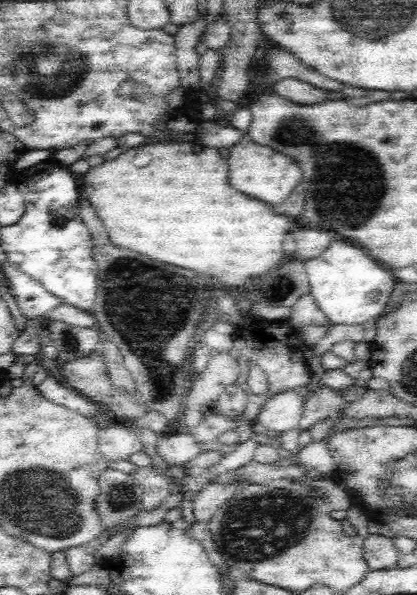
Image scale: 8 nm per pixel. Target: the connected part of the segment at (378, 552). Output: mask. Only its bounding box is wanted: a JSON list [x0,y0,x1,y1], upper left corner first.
[362,535,400,571]

